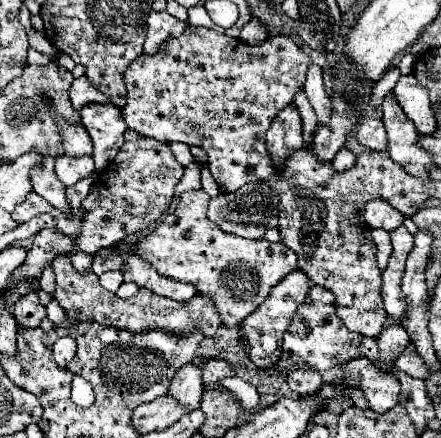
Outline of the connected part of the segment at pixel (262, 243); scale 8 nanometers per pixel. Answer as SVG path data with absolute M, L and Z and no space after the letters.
M205 190L185 192L173 214L165 216L155 232L141 236L135 246L115 246L101 250L99 256L109 256L113 250L119 254L137 248L137 254L155 266L163 276L175 278L179 282L191 282L199 292L213 298L221 320L225 326L239 326L253 310L257 310L271 288L285 278L289 272L297 270L297 256L293 250L285 248L283 242L267 240L247 240L233 234L225 234L207 218Z

